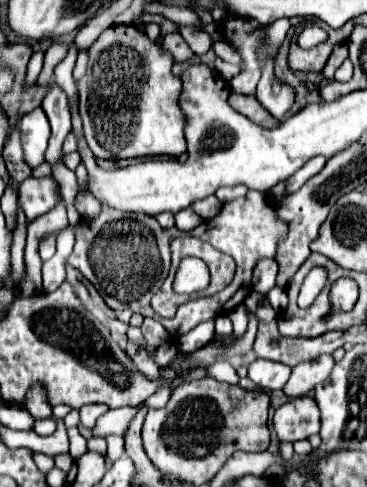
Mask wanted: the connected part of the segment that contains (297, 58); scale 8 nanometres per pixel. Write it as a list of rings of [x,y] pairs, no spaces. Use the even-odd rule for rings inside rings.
[[[329,30],[329,40],[323,42],[317,48],[301,50],[301,48],[289,48],[289,68],[301,70],[301,72],[321,72],[325,68],[325,62],[337,42],[345,42],[351,36],[351,32],[335,32]]]

